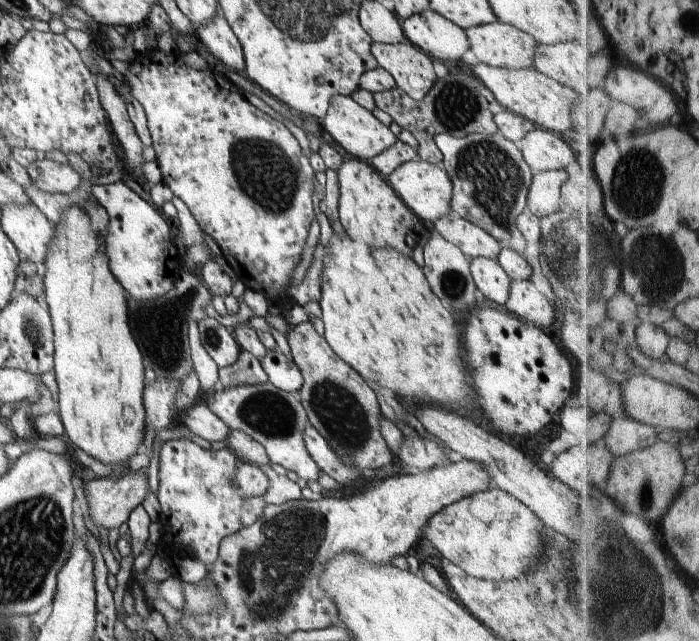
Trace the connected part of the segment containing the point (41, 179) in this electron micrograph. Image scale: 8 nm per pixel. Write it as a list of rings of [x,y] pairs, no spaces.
[[[38,157],[26,168],[29,177],[38,189],[49,193],[71,193],[78,188],[80,175],[69,165]]]

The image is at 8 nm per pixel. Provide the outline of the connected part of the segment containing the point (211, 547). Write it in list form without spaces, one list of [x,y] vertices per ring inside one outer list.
[[[176,439],[166,441],[161,446],[159,460],[159,489],[158,500],[160,512],[158,520],[162,524],[163,536],[156,540],[155,546],[160,546],[163,558],[170,569],[174,569],[180,558],[184,556],[198,556],[208,567],[214,564],[219,555],[219,544],[224,537],[237,533],[244,527],[254,524],[262,516],[267,502],[264,497],[243,497],[233,485],[237,473],[239,458],[230,448],[220,450],[201,448],[192,440]]]

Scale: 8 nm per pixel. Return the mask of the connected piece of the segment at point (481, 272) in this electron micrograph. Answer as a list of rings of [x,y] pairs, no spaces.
[[[474,257],[469,261],[469,269],[475,286],[485,296],[486,302],[505,308],[512,280],[497,259]]]

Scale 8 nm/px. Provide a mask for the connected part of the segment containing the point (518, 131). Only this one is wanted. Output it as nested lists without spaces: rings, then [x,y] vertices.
[[[497,100],[490,102],[490,112],[493,114],[493,121],[502,131],[502,134],[512,142],[518,144],[531,130],[536,128],[533,122],[524,118],[517,112],[504,108]]]

